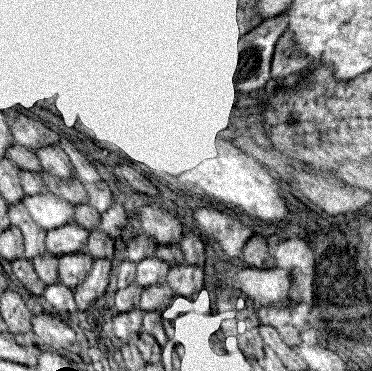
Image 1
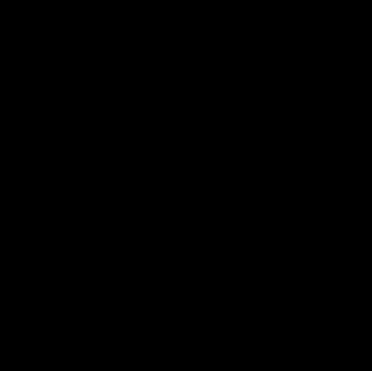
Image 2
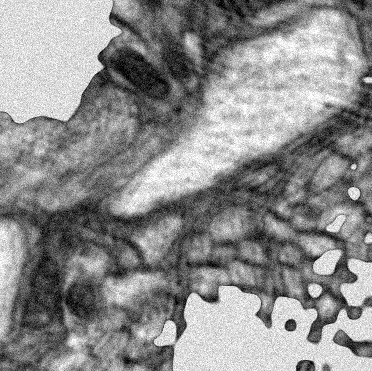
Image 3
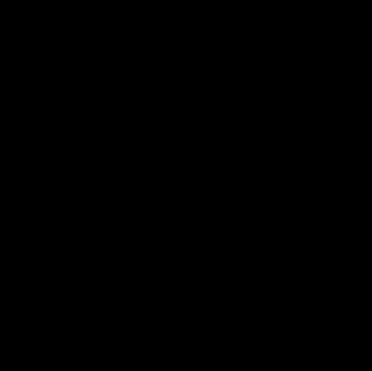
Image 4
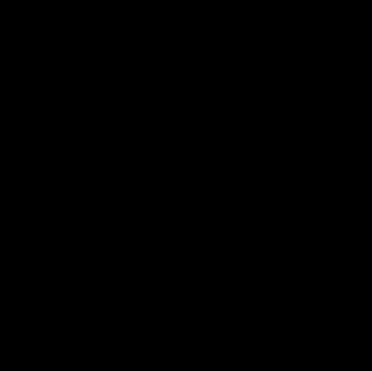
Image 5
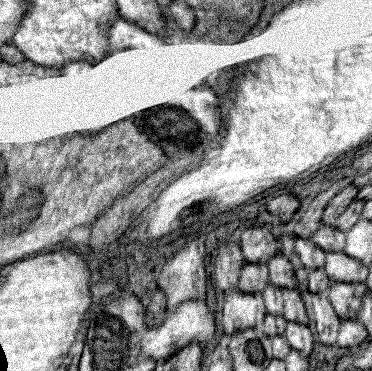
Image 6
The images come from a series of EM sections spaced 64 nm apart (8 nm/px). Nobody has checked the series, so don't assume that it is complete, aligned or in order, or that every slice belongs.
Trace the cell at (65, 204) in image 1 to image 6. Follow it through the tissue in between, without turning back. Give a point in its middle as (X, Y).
(364, 240)

